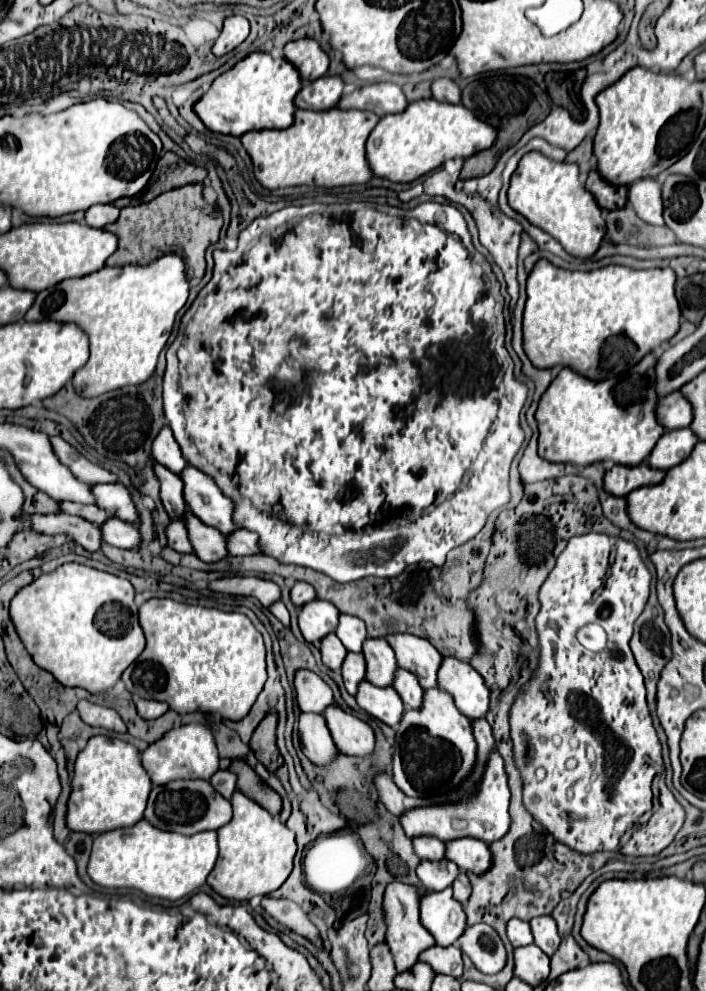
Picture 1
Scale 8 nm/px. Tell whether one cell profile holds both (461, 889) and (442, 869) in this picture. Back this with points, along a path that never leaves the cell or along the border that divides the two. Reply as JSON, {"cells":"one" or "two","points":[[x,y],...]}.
{"cells":"two","points":[[451,887],[452,883],[454,882],[454,879],[457,877],[458,871]]}

